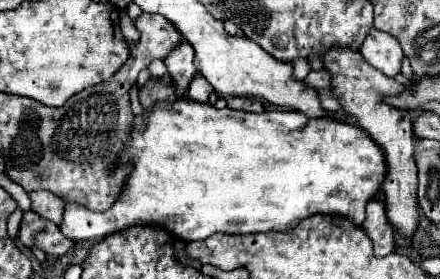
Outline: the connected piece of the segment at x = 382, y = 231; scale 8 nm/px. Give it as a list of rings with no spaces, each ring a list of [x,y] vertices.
[[[372,198],[366,204],[366,222],[362,224],[370,240],[374,242],[374,254],[376,256],[386,256],[394,250],[394,238],[392,238],[392,228],[386,220],[384,204]]]

